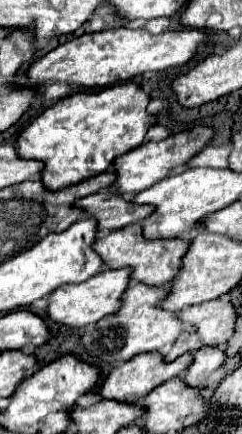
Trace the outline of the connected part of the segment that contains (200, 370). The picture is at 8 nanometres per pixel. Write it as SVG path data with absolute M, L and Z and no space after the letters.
M200 348L194 352L194 362L188 368L188 374L184 376L186 384L190 386L202 386L208 376L218 370L226 362L226 352L222 348Z

